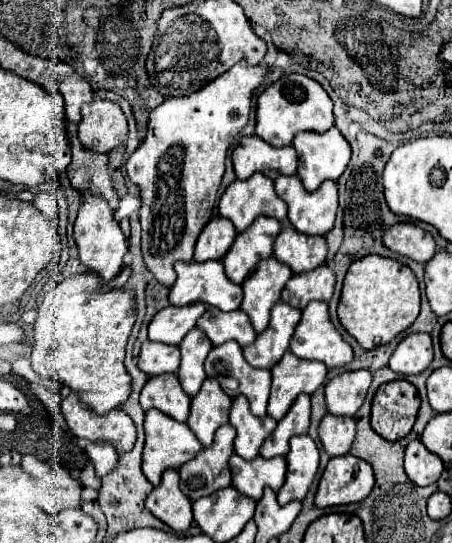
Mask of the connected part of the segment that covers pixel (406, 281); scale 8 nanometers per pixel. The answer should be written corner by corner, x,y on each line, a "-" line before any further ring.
366,256
350,266
338,302
338,318
346,332
360,342
360,346
376,348
390,342
416,320
418,312
420,288
408,266
384,256

